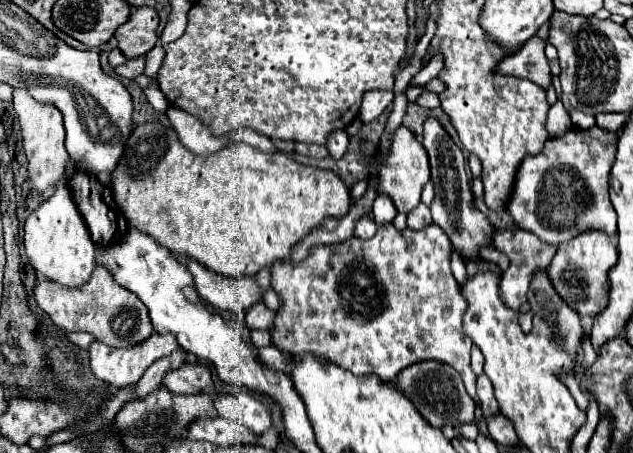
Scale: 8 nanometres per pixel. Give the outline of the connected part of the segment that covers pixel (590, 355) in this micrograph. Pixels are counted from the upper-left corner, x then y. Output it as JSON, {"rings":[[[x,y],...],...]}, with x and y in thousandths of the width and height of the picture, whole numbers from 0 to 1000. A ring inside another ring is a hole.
{"rings":[[[924,728],[924,751],[921,751],[921,799],[924,799],[924,808],[930,808],[930,804],[937,804],[940,795],[943,795],[943,777],[940,777],[934,751],[930,751],[930,728]]]}

